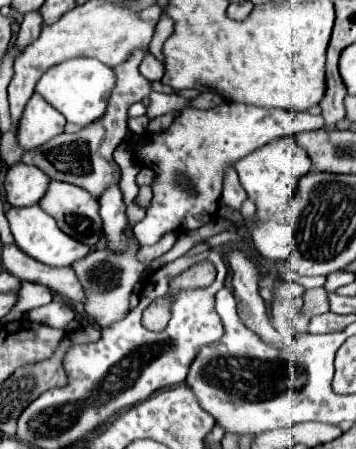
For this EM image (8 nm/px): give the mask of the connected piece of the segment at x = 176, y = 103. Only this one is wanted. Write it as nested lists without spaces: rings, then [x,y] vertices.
[[[151,93],[149,95],[149,107],[147,107],[147,117],[153,119],[153,117],[159,117],[159,115],[165,115],[167,111],[175,111],[175,113],[181,113],[185,107],[189,107],[187,99],[183,97],[177,97],[175,93],[171,95],[165,95],[165,93]]]

